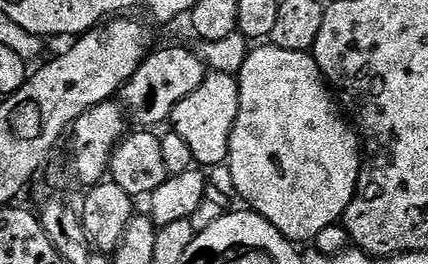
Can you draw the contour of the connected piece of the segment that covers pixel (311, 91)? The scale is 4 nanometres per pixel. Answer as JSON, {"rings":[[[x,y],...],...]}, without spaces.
{"rings":[[[272,44],[258,45],[250,49],[237,83],[239,116],[231,132],[227,165],[240,201],[245,201],[242,203],[253,213],[263,215],[290,242],[308,243],[323,228],[338,225],[355,196],[363,161],[359,135],[344,113],[337,114],[338,103],[312,53],[287,52],[287,48]]]}

